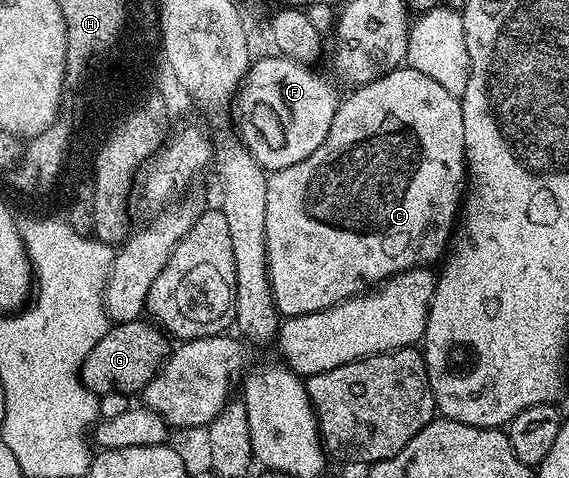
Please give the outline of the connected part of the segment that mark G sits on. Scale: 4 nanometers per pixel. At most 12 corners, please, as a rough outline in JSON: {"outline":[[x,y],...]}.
{"outline":[[144,317],[109,326],[80,367],[84,387],[135,396],[168,358]]}

